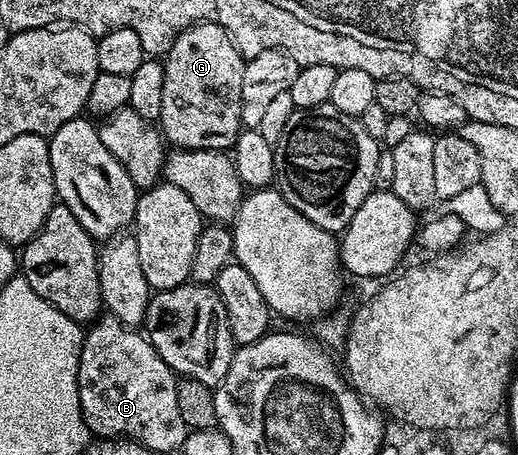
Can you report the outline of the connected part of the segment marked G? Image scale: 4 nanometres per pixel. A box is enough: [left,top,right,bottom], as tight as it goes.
[158,21,246,150]

